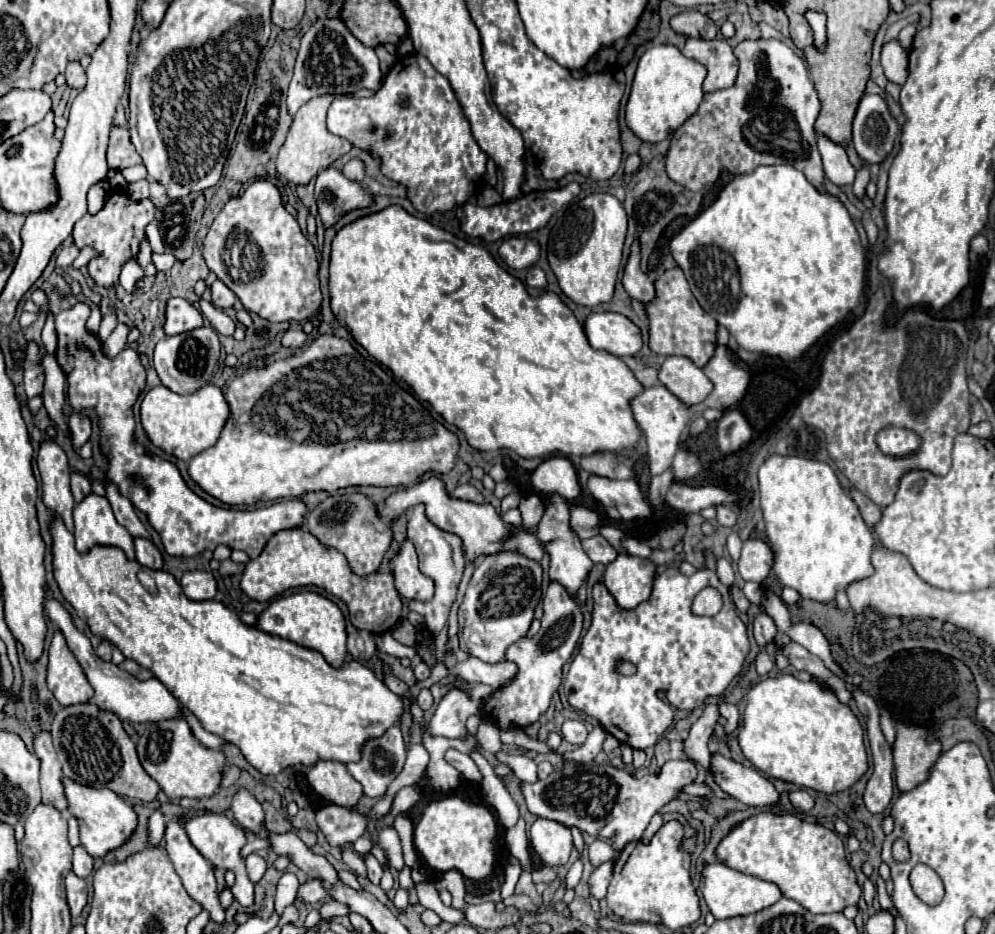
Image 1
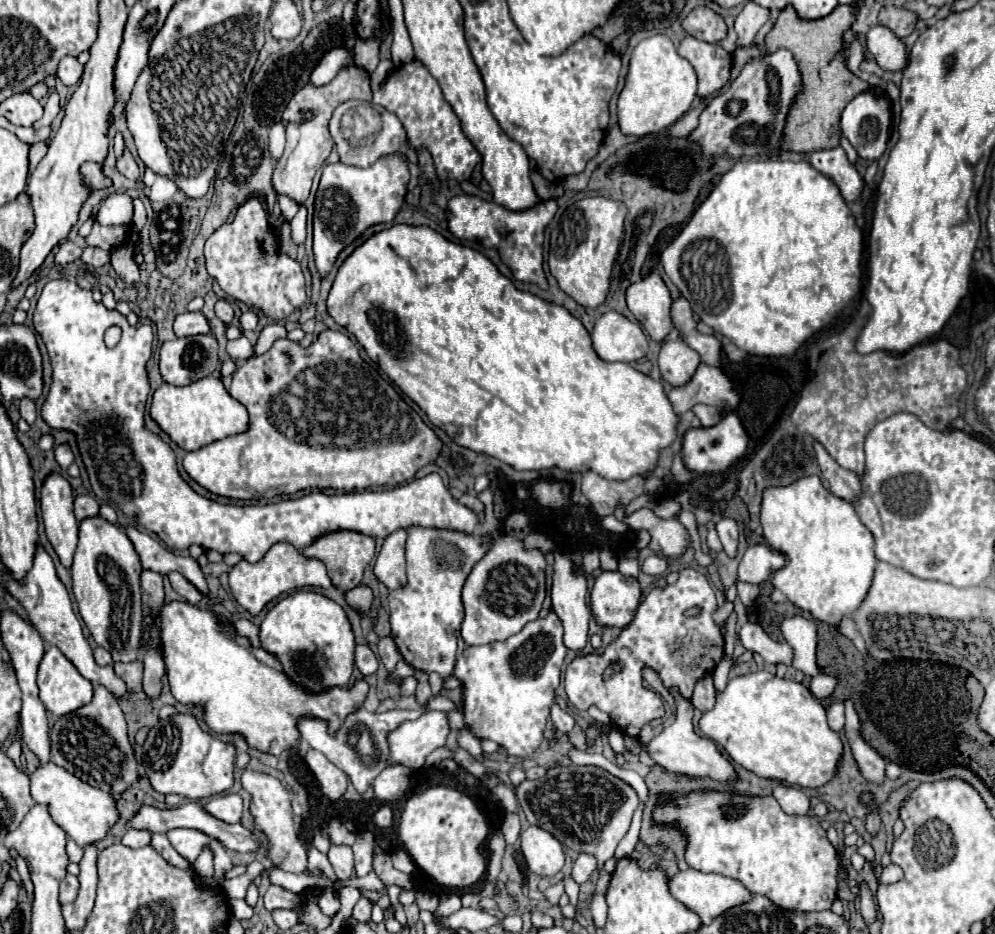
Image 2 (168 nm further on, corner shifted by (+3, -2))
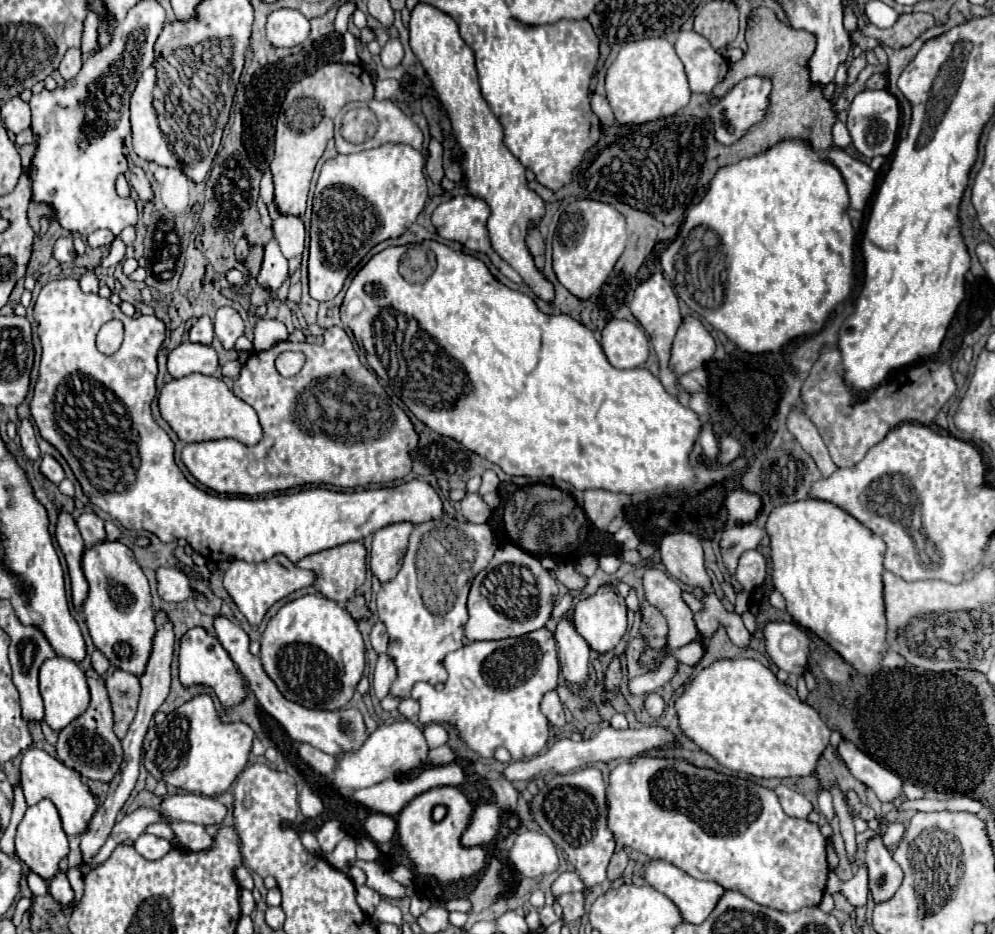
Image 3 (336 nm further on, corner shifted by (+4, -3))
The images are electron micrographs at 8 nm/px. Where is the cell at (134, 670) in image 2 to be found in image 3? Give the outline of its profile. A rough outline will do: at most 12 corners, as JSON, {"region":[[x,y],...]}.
{"region":[[123,670],[105,678],[115,734],[123,740],[135,718],[139,678]]}

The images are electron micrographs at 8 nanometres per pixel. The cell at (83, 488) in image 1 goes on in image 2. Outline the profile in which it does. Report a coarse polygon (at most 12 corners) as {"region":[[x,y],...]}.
{"region":[[90,495],[74,497],[76,519],[98,513],[98,501]]}

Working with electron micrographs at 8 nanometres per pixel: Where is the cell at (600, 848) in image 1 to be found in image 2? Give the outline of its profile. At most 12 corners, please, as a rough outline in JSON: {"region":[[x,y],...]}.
{"region":[[580,853],[574,881],[584,883],[598,867],[594,855]]}

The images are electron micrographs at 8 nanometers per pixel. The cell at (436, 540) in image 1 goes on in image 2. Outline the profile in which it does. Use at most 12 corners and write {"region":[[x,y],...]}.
{"region":[[410,527],[390,591],[404,661],[448,677],[462,585],[490,539]]}

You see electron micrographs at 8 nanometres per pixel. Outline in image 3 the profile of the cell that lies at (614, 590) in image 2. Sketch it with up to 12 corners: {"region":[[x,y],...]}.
{"region":[[611,586],[577,602],[573,628],[593,652],[627,630],[625,600]]}

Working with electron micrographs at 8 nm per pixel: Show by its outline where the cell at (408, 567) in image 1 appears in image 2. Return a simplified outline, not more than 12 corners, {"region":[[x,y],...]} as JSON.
{"region":[[406,531],[386,537],[374,575],[392,591],[404,587]]}

